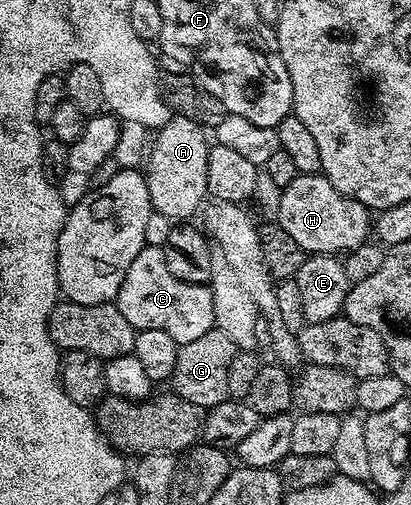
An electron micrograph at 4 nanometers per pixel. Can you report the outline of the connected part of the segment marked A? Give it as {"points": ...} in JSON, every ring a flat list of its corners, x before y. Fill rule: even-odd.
{"points":[[173,113,171,120,156,131,157,140,153,151,146,161,146,188,150,192,150,204,155,213,172,219,180,224,201,213,209,197,207,186,206,162,210,147,205,127,186,116]]}

